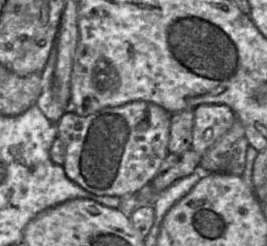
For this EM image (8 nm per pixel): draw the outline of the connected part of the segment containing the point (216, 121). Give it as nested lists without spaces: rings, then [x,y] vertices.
[[[201,104],[194,109],[191,149],[201,157],[234,124],[236,115],[223,104]]]

